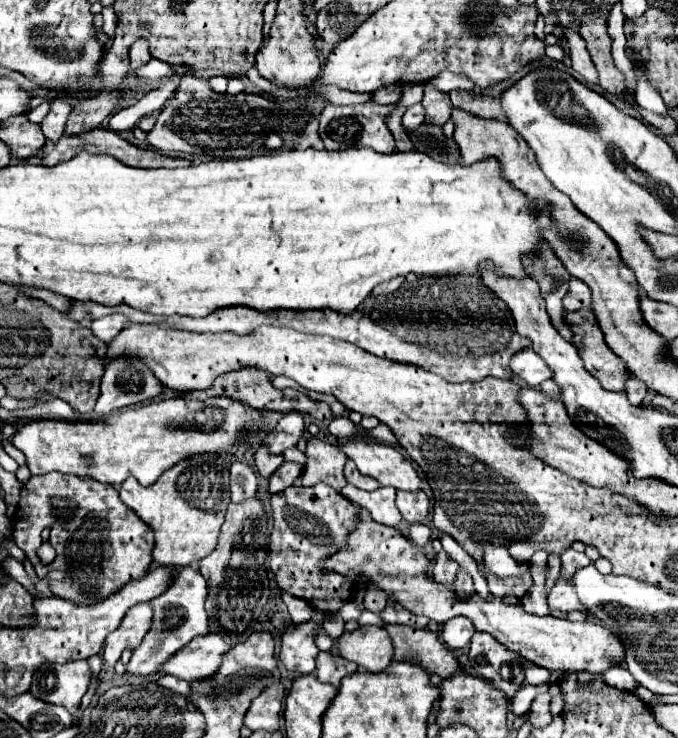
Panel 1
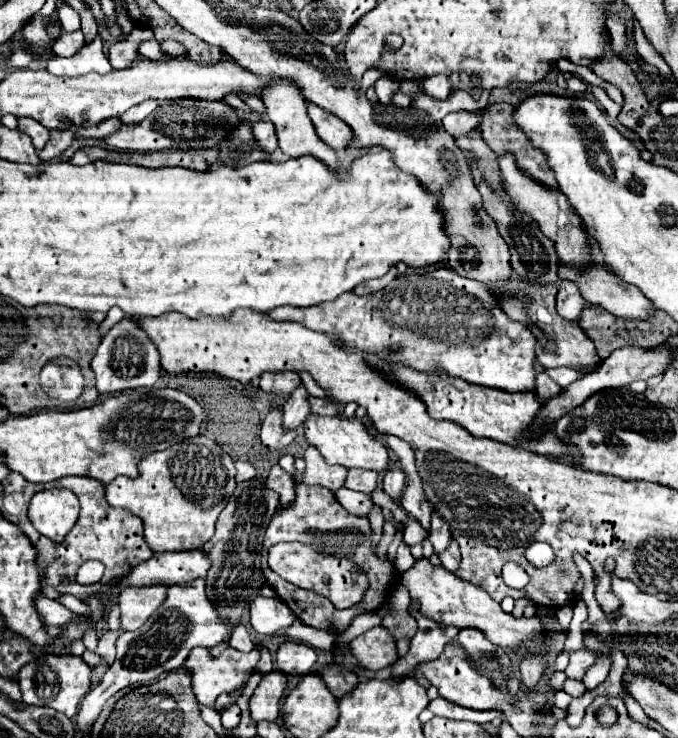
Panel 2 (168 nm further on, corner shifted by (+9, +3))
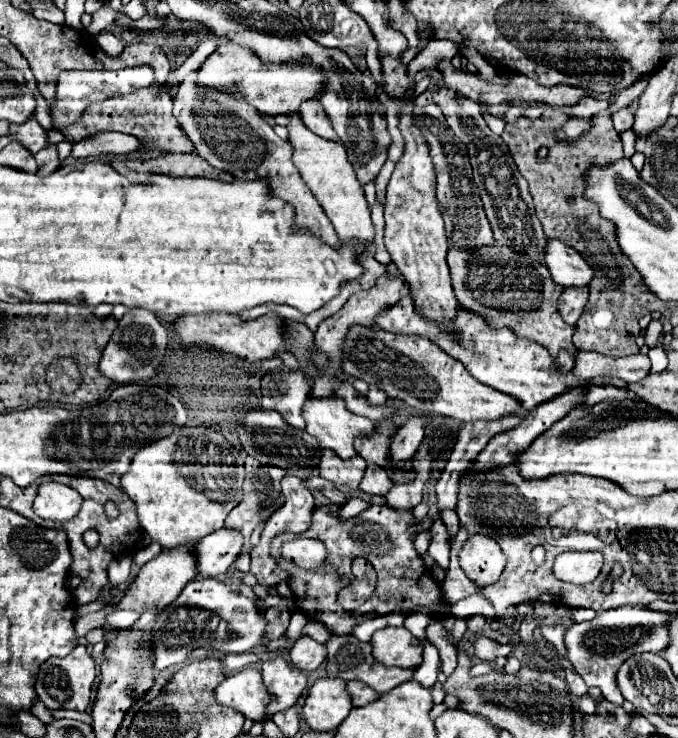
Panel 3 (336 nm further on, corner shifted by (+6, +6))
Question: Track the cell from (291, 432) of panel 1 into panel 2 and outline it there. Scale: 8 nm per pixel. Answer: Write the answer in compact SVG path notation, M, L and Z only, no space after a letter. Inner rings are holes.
M299 384L299 388L293 390L291 398L285 402L285 406L283 406L283 426L287 430L295 430L311 414L307 398L309 398L309 392L305 390L303 384Z

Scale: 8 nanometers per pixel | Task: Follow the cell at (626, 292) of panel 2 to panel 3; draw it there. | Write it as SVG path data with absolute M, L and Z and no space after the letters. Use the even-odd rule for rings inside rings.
M550 239L548 243L546 267L550 269L552 279L562 287L586 287L596 275L576 249L556 239Z

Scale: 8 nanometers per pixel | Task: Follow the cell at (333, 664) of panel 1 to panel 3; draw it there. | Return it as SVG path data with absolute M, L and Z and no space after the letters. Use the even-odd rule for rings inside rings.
M348 681L346 689L348 689L350 697L352 697L354 707L362 707L362 705L366 705L366 703L370 703L370 701L374 701L378 697L378 693L374 689L370 689L368 685L364 685L360 681Z

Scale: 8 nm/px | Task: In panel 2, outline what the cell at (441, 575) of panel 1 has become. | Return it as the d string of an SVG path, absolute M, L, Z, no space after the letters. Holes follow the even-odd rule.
M433 512L433 518L431 518L429 540L431 540L433 548L435 548L435 552L441 552L451 542L449 524L445 524L445 520L441 520L441 516L437 516L437 512Z

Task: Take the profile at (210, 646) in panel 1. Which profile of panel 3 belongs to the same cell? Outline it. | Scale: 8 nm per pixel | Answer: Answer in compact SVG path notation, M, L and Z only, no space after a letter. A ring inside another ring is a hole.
M254 665L228 675L214 689L214 697L218 705L230 707L252 721L270 717L268 713L264 713L264 705L268 705L268 693L264 693L260 671Z

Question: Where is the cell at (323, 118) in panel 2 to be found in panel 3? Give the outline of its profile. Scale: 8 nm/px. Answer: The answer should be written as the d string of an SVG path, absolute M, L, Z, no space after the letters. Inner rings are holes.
M304 101L300 105L300 117L304 119L304 125L310 131L314 131L316 135L320 135L324 139L330 139L330 141L338 141L338 137L334 133L334 127L332 127L328 115L324 113L324 109L318 101Z

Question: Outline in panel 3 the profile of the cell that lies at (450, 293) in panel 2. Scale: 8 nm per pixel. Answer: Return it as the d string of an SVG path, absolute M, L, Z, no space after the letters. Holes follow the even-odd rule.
M408 285L404 287L404 295L400 297L400 301L386 307L376 317L376 325L380 329L392 331L392 333L428 337L432 343L436 343L440 349L444 349L448 355L458 359L474 379L478 379L480 383L484 383L492 389L498 389L502 393L508 393L508 395L516 397L518 401L522 401L526 411L534 409L536 405L540 405L544 401L550 401L552 397L564 393L564 389L570 389L570 387L576 387L576 385L588 385L588 393L586 393L586 399L584 399L586 405L594 405L594 403L600 403L600 401L622 401L626 397L638 399L634 393L618 389L614 385L590 385L586 381L576 381L576 377L572 377L572 373L568 373L568 375L554 373L556 359L552 359L550 353L542 345L536 345L536 341L518 339L512 329L492 329L488 325L488 321L480 315L472 317L468 311L458 309L456 325L460 325L460 327L456 327L456 331L440 329L440 325L436 325L436 321L428 321L416 309Z

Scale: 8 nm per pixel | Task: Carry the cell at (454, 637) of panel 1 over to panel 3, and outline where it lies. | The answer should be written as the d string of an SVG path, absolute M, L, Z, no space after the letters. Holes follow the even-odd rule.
M332 635L324 647L328 649L328 657L326 657L326 675L328 677L340 677L344 681L352 681L358 679L362 683L366 683L368 687L372 687L378 693L388 693L394 687L398 687L404 681L410 681L414 675L414 669L404 669L404 667L384 667L380 663L376 663L376 659L372 657L372 649L368 643L358 641L354 635Z

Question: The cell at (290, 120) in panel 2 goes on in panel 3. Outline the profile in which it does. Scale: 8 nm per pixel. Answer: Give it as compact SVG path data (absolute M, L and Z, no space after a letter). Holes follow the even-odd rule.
M290 113L288 115L288 141L294 147L294 165L298 167L302 179L306 181L306 185L310 187L310 191L314 193L314 197L320 201L326 217L330 219L330 223L334 225L338 237L342 241L348 239L358 239L366 249L372 247L372 239L374 239L374 227L370 221L370 207L368 201L364 197L364 189L356 179L356 173L348 161L346 155L346 147L338 141L326 141L318 135L314 135L304 121L300 119L298 113Z

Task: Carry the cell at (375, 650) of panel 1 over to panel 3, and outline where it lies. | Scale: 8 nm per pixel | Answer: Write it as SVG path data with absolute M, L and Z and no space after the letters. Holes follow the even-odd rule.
M406 627L378 629L370 645L374 659L386 667L418 667L422 663L422 647Z

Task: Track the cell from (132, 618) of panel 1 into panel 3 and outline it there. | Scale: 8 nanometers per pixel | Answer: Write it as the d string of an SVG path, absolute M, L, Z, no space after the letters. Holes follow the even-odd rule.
M180 545L176 549L164 549L156 559L152 559L150 563L146 563L140 569L140 573L128 585L128 589L124 591L124 595L116 607L134 611L138 615L142 615L142 613L154 613L156 615L166 605L170 605L180 595L180 589L196 575L198 573L196 573L196 567L192 565L192 553L188 553L188 545Z

